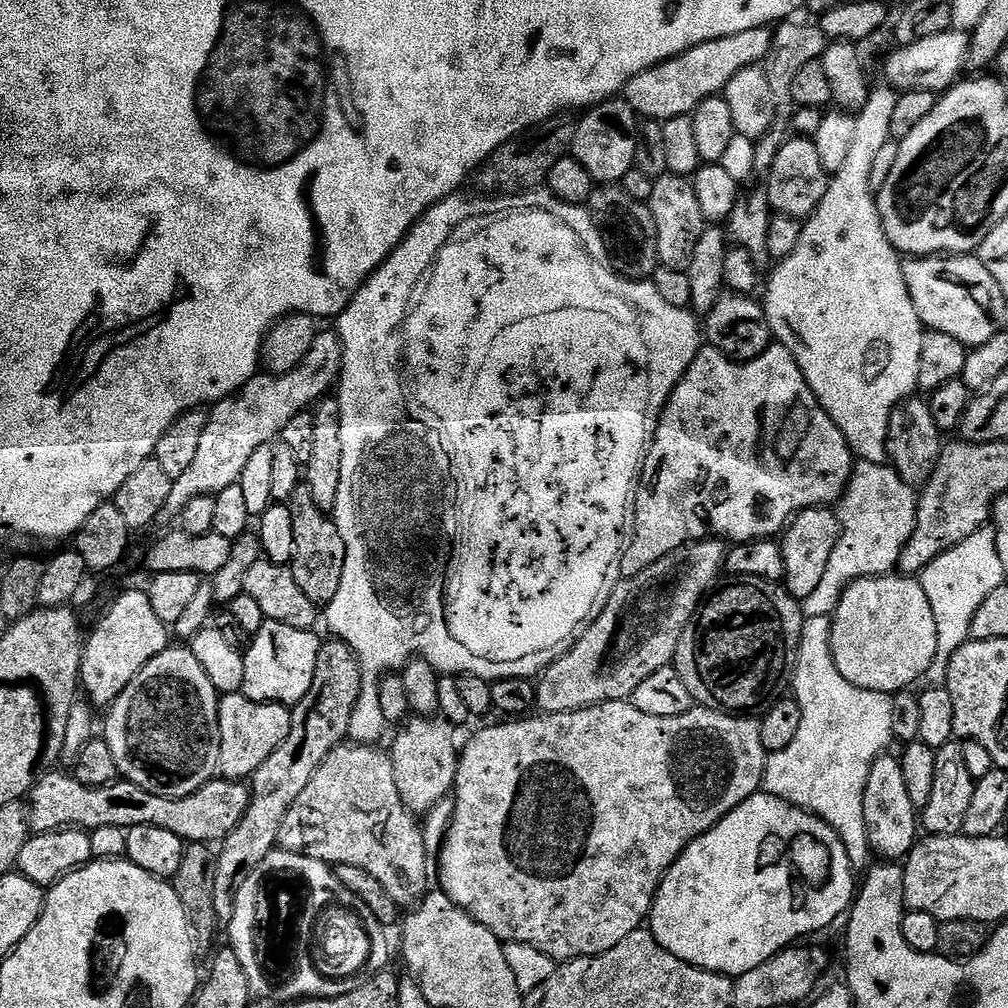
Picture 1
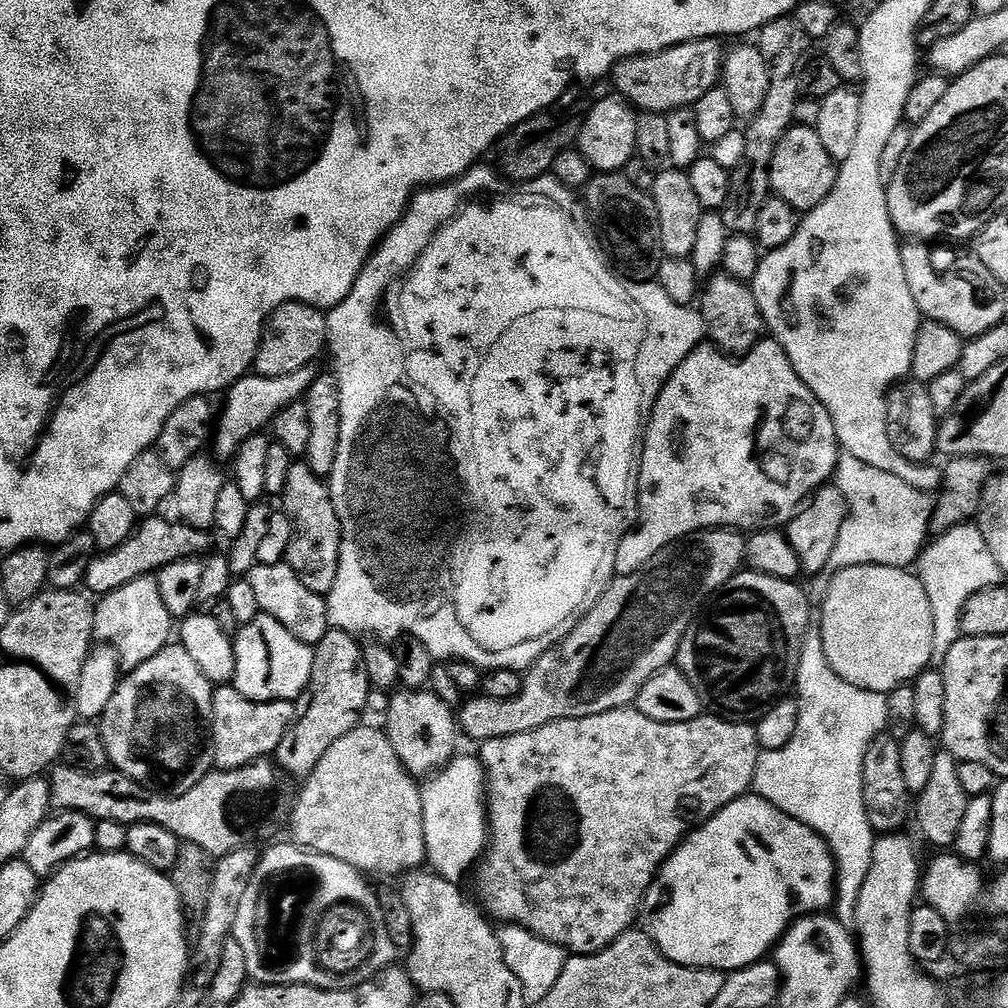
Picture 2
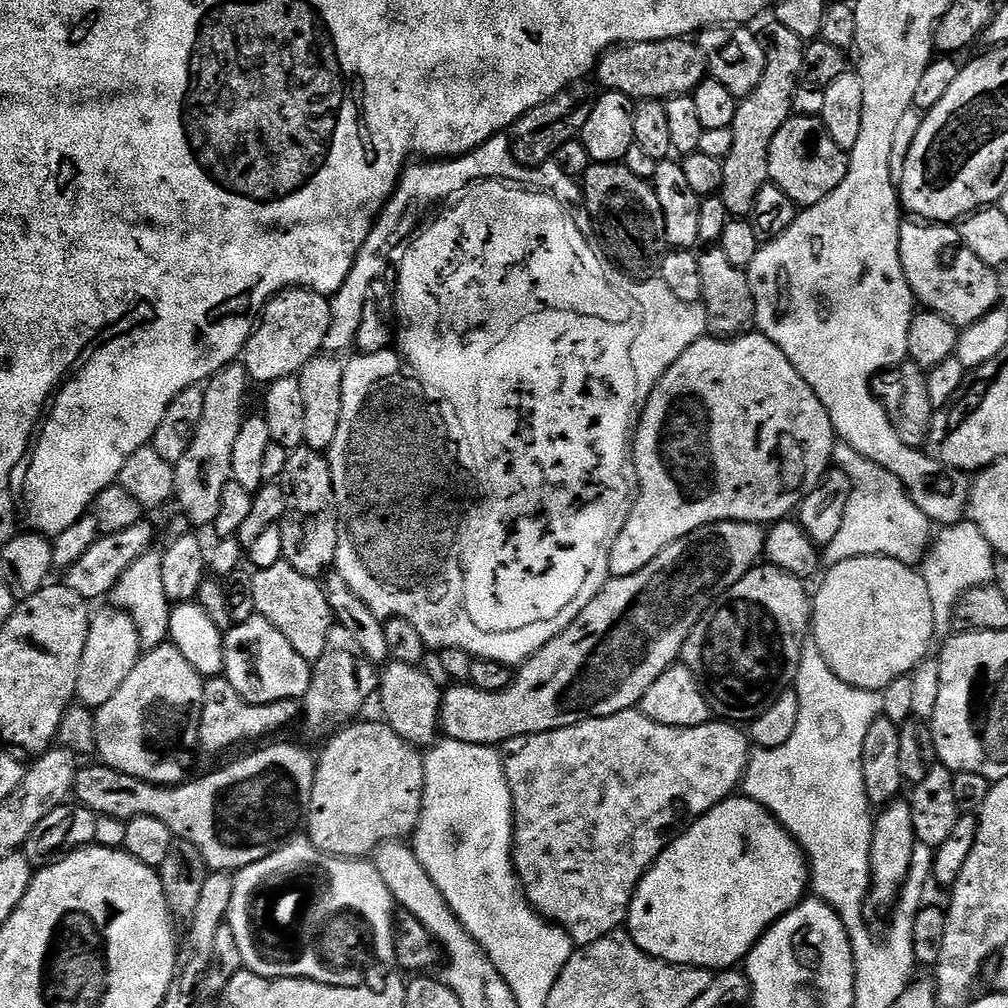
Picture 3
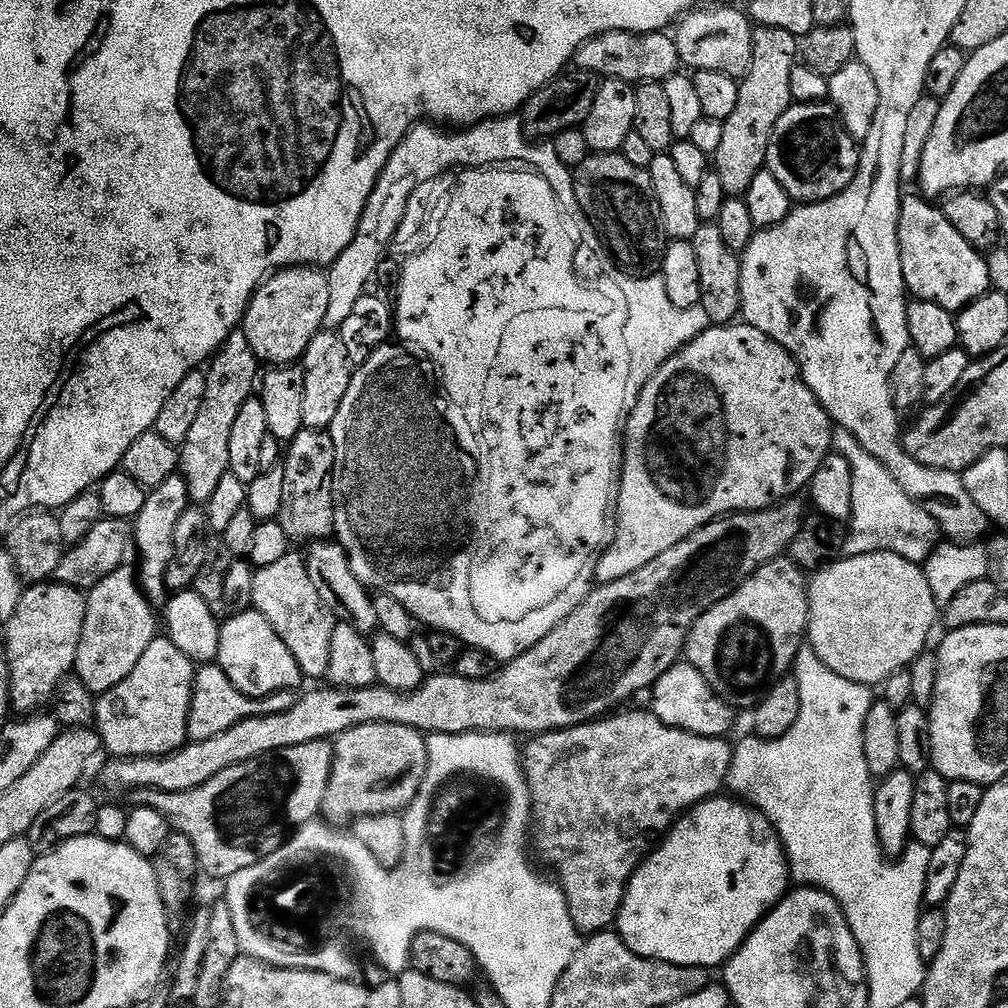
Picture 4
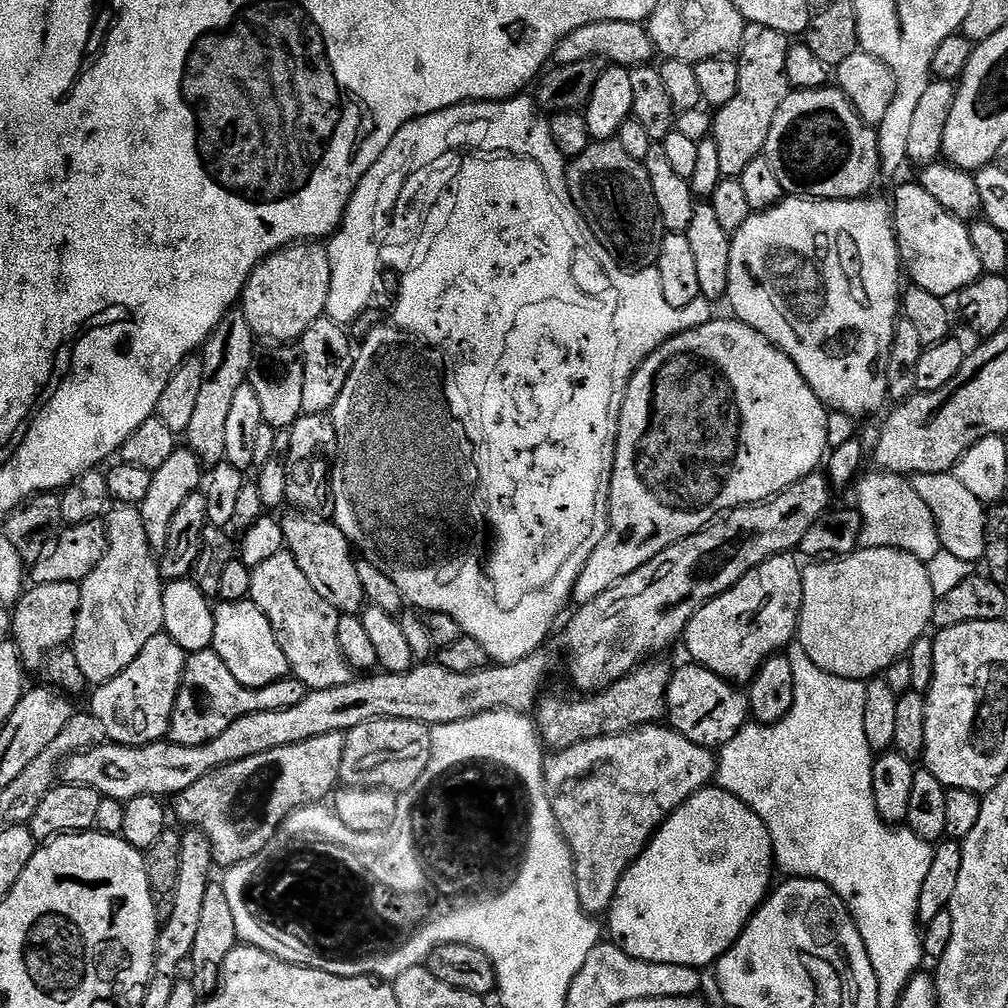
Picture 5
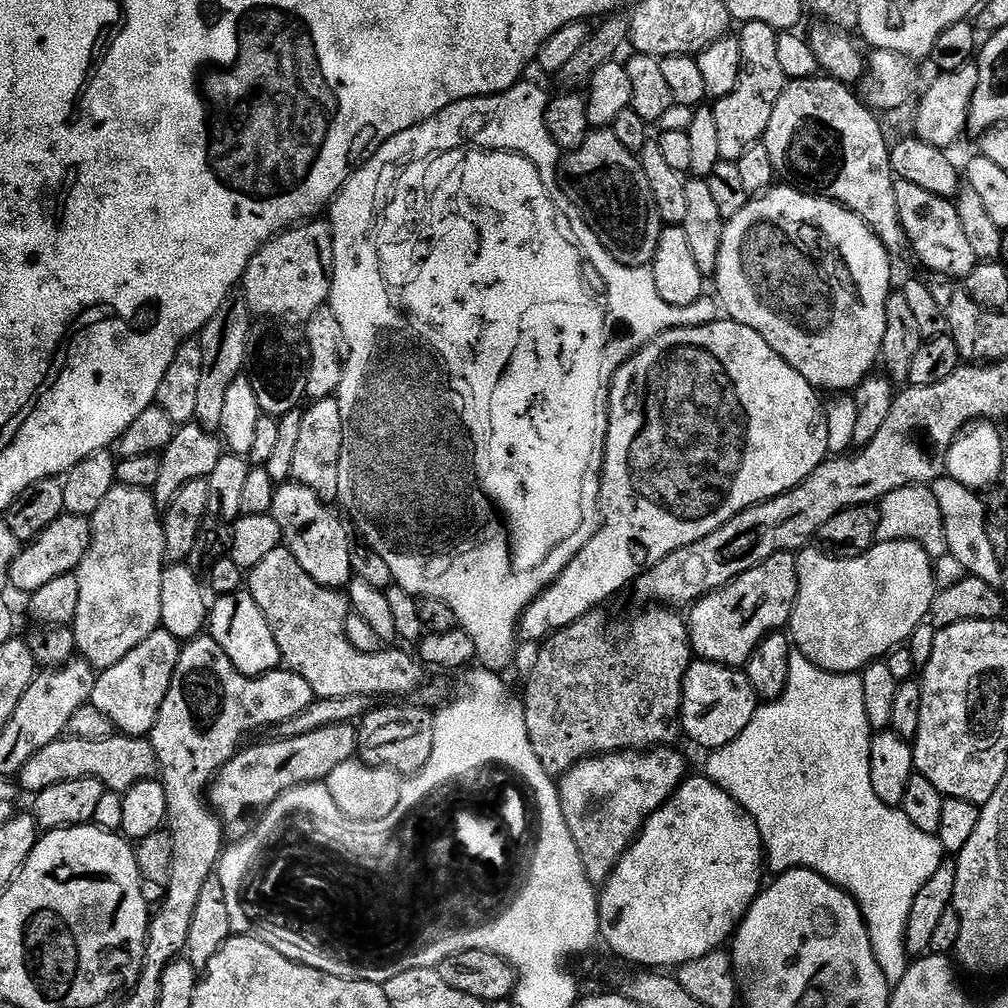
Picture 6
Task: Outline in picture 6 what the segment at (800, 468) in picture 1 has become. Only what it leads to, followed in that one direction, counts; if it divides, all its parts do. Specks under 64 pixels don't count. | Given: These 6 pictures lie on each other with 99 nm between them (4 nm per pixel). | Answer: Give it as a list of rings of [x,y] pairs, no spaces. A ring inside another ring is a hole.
[[[719,318],[712,324],[696,325],[693,328],[674,328],[662,333],[652,340],[631,358],[612,379],[610,390],[610,406],[608,407],[608,437],[604,451],[604,474],[601,478],[600,506],[603,511],[603,524],[594,538],[586,542],[581,552],[568,563],[566,570],[546,589],[539,598],[532,601],[521,616],[518,632],[528,640],[543,641],[562,628],[569,628],[575,620],[581,620],[587,612],[599,609],[603,600],[611,598],[615,592],[631,585],[641,574],[650,571],[662,558],[674,554],[682,546],[690,546],[706,534],[714,534],[726,522],[730,522],[740,512],[773,500],[784,492],[798,486],[819,464],[823,464],[829,455],[828,435],[826,434],[826,408],[820,405],[821,393],[813,388],[798,370],[791,368],[783,358],[768,345],[766,338],[758,334],[758,330],[750,330],[750,326],[742,326],[727,318]]]

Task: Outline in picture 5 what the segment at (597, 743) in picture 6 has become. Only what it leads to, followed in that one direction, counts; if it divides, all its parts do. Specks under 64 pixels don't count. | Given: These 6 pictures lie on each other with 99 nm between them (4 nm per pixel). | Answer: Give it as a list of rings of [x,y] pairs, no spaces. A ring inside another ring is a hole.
[[[645,662],[639,665],[636,671],[629,676],[615,680],[604,691],[589,695],[587,698],[555,700],[554,697],[545,695],[539,701],[534,712],[534,723],[539,731],[541,741],[549,749],[552,747],[552,750],[563,750],[575,744],[581,744],[584,740],[593,740],[599,736],[620,736],[624,732],[631,732],[634,728],[642,728],[646,724],[660,724],[668,711],[668,687],[670,686],[672,672],[666,665],[656,663]]]

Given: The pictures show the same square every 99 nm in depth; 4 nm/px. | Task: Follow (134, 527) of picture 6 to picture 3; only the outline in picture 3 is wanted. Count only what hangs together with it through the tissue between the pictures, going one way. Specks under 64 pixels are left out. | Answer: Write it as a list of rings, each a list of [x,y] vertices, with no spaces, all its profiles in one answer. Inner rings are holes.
[[[107,607],[93,615],[86,650],[82,650],[82,670],[78,670],[76,700],[93,710],[114,698],[118,686],[130,678],[130,670],[134,670],[142,655],[138,626],[119,608]]]

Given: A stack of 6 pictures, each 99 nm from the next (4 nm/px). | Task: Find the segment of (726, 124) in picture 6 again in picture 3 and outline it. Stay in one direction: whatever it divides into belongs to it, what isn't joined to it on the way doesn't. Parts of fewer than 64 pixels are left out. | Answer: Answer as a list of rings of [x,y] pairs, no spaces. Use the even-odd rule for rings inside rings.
[[[769,22],[762,31],[762,43],[766,54],[762,82],[758,82],[758,90],[737,103],[731,127],[734,146],[723,159],[722,186],[718,194],[722,202],[726,202],[726,210],[732,218],[751,217],[754,202],[758,202],[758,190],[769,183],[770,142],[774,142],[774,134],[778,134],[778,130],[782,130],[782,126],[794,114],[794,94],[802,84],[805,40],[798,38],[798,34],[787,26]]]

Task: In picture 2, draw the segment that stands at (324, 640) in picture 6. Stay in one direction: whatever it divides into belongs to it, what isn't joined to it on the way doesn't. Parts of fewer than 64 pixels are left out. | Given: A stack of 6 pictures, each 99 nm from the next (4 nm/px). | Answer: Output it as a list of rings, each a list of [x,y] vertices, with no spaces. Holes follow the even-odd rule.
[[[257,563],[249,570],[246,578],[254,589],[254,595],[258,597],[258,606],[263,615],[282,622],[282,626],[286,626],[286,630],[290,630],[290,634],[294,634],[294,638],[302,642],[313,646],[322,642],[322,638],[330,630],[327,599],[308,589],[288,563]]]

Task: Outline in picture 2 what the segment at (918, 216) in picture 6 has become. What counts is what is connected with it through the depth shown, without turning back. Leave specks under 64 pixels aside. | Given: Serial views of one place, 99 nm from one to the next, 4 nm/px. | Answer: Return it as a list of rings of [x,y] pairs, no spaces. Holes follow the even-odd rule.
[[[904,242],[900,245],[906,286],[910,286],[910,294],[914,294],[914,302],[924,320],[942,322],[942,326],[950,326],[950,330],[965,338],[981,336],[986,334],[986,330],[994,330],[994,326],[1005,323],[1005,289],[975,255],[962,257],[945,276],[940,276],[939,270],[932,265],[928,248],[929,245],[924,242]]]

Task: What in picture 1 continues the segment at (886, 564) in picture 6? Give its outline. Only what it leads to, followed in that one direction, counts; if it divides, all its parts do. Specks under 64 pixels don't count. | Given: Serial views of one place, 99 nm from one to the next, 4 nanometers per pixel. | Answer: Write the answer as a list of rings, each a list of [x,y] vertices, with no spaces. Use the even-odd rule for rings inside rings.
[[[908,574],[867,576],[848,585],[842,594],[832,621],[832,657],[838,666],[838,674],[862,690],[874,690],[895,694],[913,687],[916,679],[927,677],[930,662],[934,662],[938,645],[937,623],[934,611],[926,598],[919,579]]]

